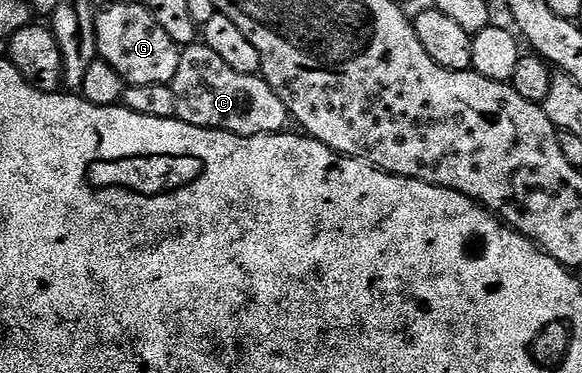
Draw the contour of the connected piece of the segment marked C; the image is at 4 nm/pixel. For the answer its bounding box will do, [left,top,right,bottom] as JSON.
[171,42,290,136]

